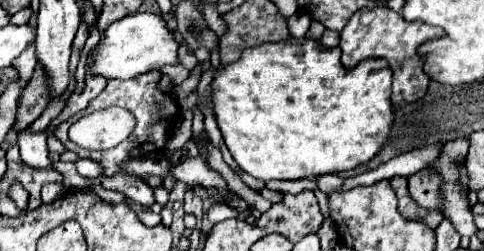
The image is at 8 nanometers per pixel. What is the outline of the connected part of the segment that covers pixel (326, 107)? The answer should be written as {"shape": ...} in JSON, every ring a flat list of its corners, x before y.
{"shape":[[288,39,288,41,280,41,280,43,264,43,258,47,252,47,248,51,242,53,242,57,236,63,226,65,212,81,212,103,214,103,214,113,216,113,216,121,218,127,222,131,224,143,230,149,234,161,240,165,242,171,246,171,248,175,262,179,262,181,270,181,270,179,304,179,304,177,320,177,320,175,328,175,328,173,342,173,342,171,352,171,358,165,368,163,372,157,376,157,376,151,380,151,380,147,384,147,384,143,388,143,388,131,392,129,392,119,394,119,394,105,392,105,392,71,388,67,386,59,366,59,360,61,354,69,346,69,340,63,340,49,326,49,322,45,318,45,312,39]]}

